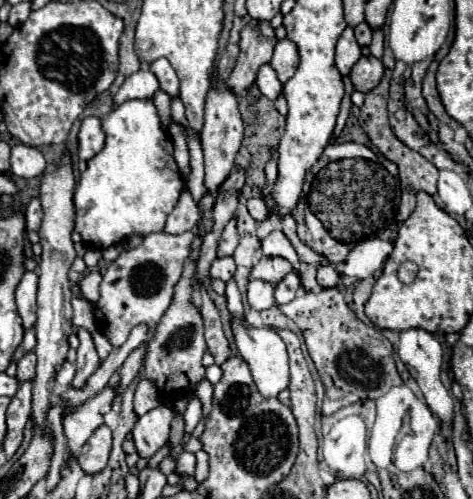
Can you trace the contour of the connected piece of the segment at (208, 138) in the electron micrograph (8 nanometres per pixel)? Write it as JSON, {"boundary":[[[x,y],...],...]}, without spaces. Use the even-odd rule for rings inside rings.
{"boundary":[[[214,86],[208,92],[204,128],[202,128],[200,136],[202,136],[204,166],[206,166],[206,176],[204,176],[206,194],[200,198],[198,208],[200,208],[200,212],[210,212],[214,208],[218,188],[222,186],[222,182],[228,178],[228,174],[234,168],[234,158],[236,158],[236,152],[240,148],[240,142],[242,142],[242,118],[240,118],[240,112],[238,112],[238,100],[228,88],[220,90],[218,86]]]}

